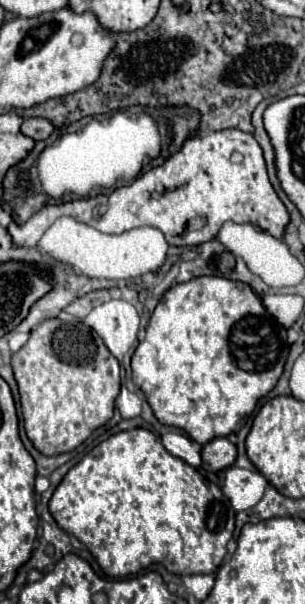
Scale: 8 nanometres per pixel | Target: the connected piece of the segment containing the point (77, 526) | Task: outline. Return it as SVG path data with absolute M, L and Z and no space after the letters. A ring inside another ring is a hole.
M144 428L110 436L72 466L50 498L50 514L62 530L74 534L88 546L102 572L112 578L138 574L150 564L162 564L168 572L178 576L212 574L212 570L220 566L226 544L234 532L234 510L222 490L196 468L168 454L160 438Z

